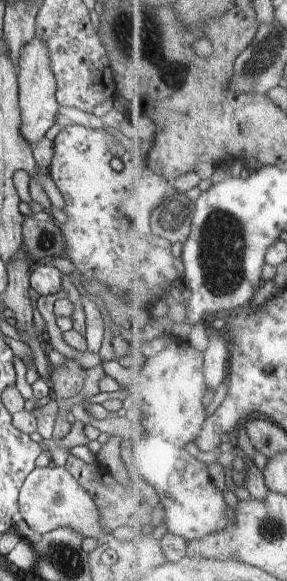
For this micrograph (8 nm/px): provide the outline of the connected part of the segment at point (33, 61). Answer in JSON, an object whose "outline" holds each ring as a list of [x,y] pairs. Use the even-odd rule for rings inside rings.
{"outline":[[[37,35],[23,45],[18,65],[19,109],[21,109],[21,135],[31,146],[39,143],[45,133],[55,125],[59,111],[59,103],[55,97],[57,81],[51,71],[49,45],[41,41]]]}

